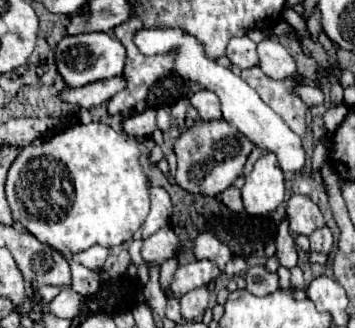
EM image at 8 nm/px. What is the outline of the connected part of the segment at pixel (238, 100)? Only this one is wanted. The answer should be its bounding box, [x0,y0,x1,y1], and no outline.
[135,28,305,174]

